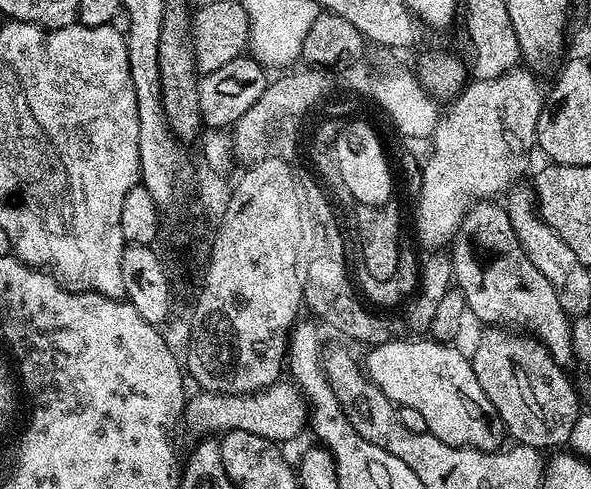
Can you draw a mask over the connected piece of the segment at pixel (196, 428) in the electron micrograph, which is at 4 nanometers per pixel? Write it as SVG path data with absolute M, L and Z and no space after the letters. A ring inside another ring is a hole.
M278 380L266 390L253 394L211 394L198 392L186 401L183 426L197 436L205 436L211 430L242 430L255 436L263 436L274 444L289 442L307 422L307 402L296 385L289 380Z

